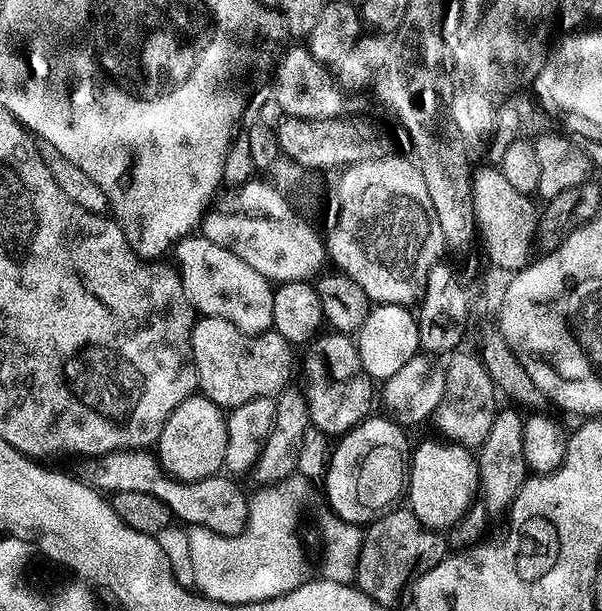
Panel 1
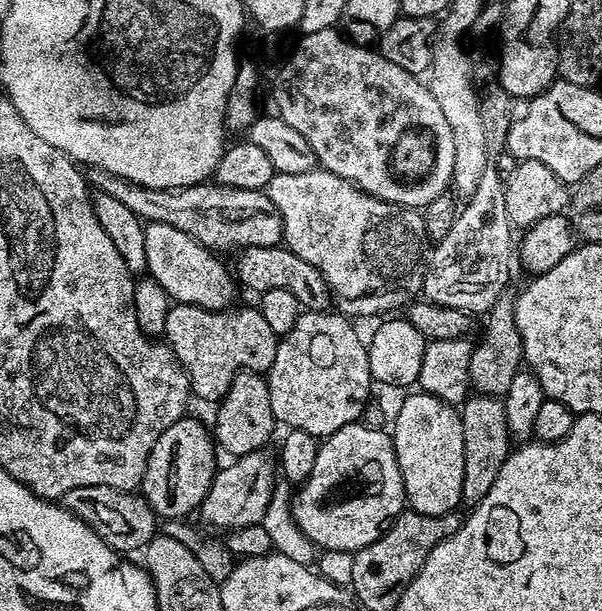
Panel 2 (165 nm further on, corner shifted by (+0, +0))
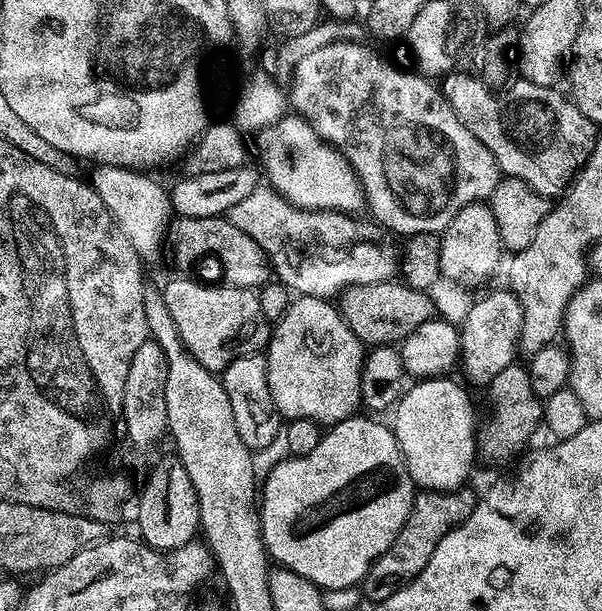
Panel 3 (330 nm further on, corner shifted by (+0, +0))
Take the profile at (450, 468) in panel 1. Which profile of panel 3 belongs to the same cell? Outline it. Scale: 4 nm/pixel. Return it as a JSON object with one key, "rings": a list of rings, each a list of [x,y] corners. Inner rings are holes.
{"rings":[[[424,378],[412,389],[405,391],[394,405],[396,424],[394,431],[400,452],[404,456],[404,465],[413,485],[417,489],[430,492],[452,492],[456,488],[465,487],[468,475],[472,472],[472,463],[477,463],[476,430],[478,412],[472,409],[472,400],[468,397],[469,389],[463,383],[455,384],[452,378]]]}

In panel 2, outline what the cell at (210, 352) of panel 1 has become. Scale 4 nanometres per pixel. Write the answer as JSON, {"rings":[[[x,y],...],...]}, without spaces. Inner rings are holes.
{"rings":[[[173,303],[164,316],[163,335],[188,376],[190,392],[200,400],[219,402],[241,372],[267,373],[274,362],[278,338],[259,307],[233,310],[200,308],[196,304]]]}

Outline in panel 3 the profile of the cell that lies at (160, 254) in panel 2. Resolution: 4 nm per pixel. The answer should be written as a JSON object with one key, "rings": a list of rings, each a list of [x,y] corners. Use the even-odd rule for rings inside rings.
{"rings":[[[100,166],[95,169],[97,172],[90,177],[90,183],[96,189],[98,198],[102,198],[102,202],[108,207],[108,211],[112,213],[116,219],[116,225],[122,230],[122,234],[126,234],[126,238],[130,242],[130,246],[134,246],[134,250],[140,255],[141,261],[145,265],[152,264],[160,256],[160,247],[165,247],[166,237],[170,232],[170,221],[173,219],[172,198],[167,187],[163,188],[156,180],[151,180],[151,175],[145,174],[140,170],[130,168],[114,168],[111,166]]]}

